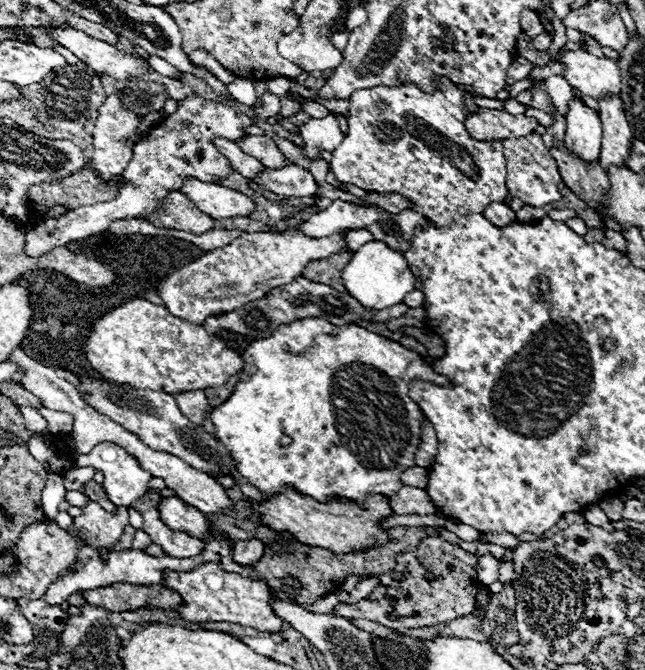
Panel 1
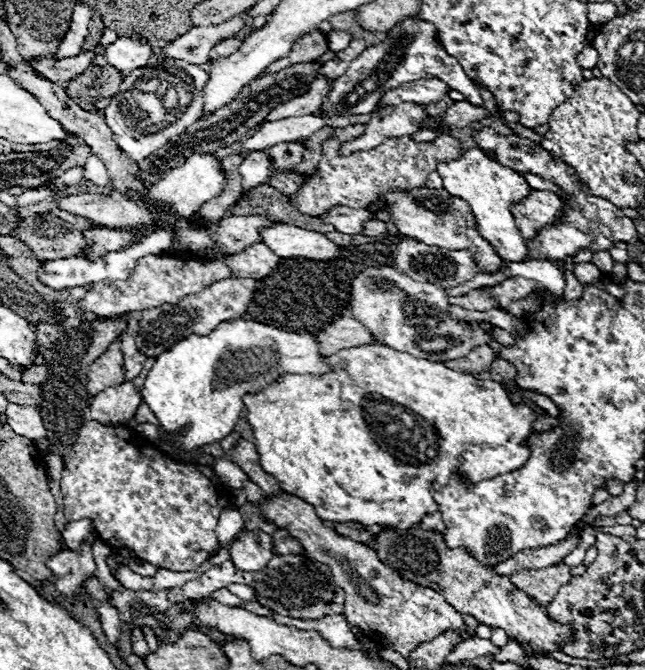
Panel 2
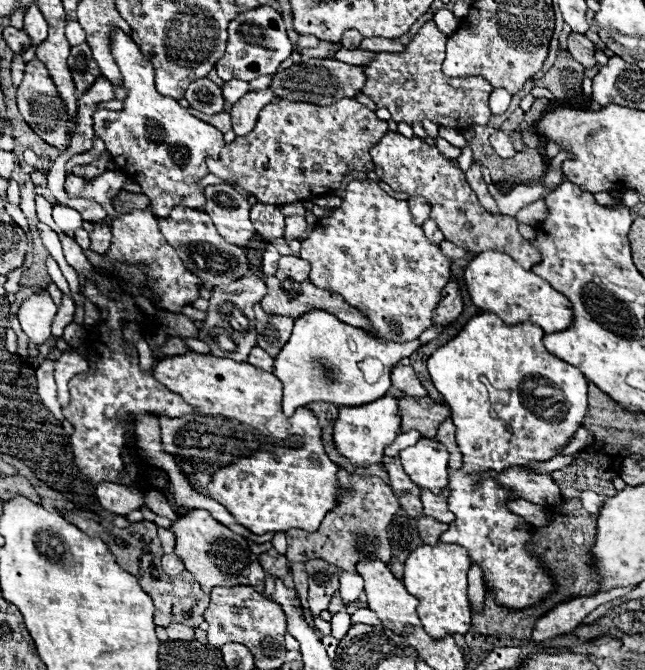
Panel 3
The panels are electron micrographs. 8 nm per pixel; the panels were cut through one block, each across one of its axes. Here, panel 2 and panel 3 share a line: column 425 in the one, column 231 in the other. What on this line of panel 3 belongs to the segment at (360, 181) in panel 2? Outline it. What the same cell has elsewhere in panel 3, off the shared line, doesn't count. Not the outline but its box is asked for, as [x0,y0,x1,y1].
[206,98,388,206]

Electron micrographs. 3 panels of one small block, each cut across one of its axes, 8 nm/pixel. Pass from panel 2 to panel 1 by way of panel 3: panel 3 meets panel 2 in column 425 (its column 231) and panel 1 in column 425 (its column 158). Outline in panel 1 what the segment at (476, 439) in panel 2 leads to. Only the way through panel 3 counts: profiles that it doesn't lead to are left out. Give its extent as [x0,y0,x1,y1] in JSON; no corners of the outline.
[210,318,450,504]

